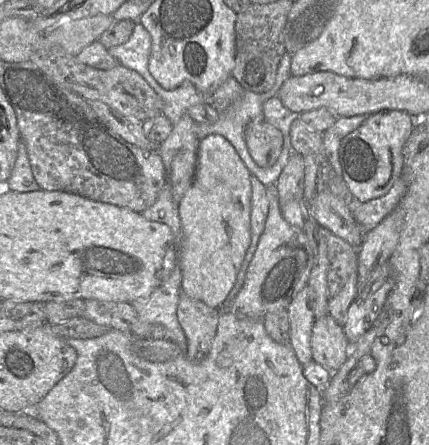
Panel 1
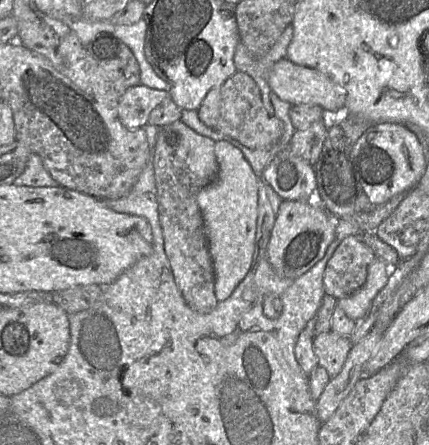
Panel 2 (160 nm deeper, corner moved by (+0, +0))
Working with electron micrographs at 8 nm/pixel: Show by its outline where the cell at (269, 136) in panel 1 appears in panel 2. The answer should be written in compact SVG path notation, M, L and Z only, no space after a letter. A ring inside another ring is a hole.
M236 71L224 83L209 90L197 113L206 126L234 138L251 150L269 148L283 133L282 122L266 112L256 82L250 75L240 71Z

